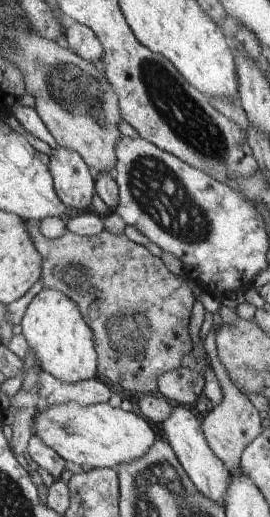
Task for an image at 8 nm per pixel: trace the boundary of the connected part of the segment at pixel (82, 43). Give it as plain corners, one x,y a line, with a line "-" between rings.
76,22
66,29
66,40
68,41
67,47
77,56
91,62
101,59
103,54
102,44
99,42
97,34
89,26

